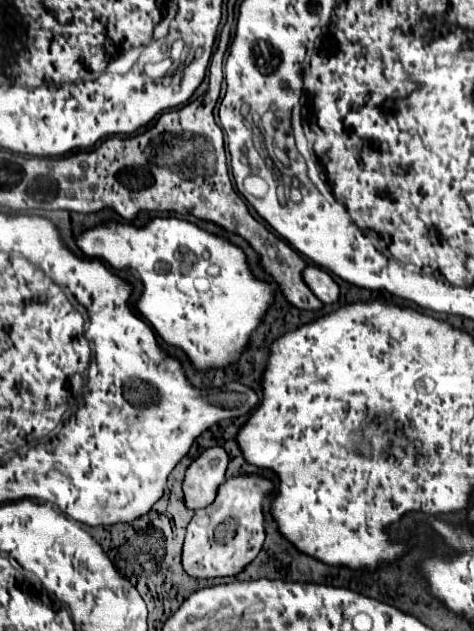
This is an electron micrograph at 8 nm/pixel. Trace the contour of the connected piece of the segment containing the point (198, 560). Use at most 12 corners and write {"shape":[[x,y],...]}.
{"shape":[[231,475],[195,511],[191,577],[233,577],[265,541],[273,481]]}

